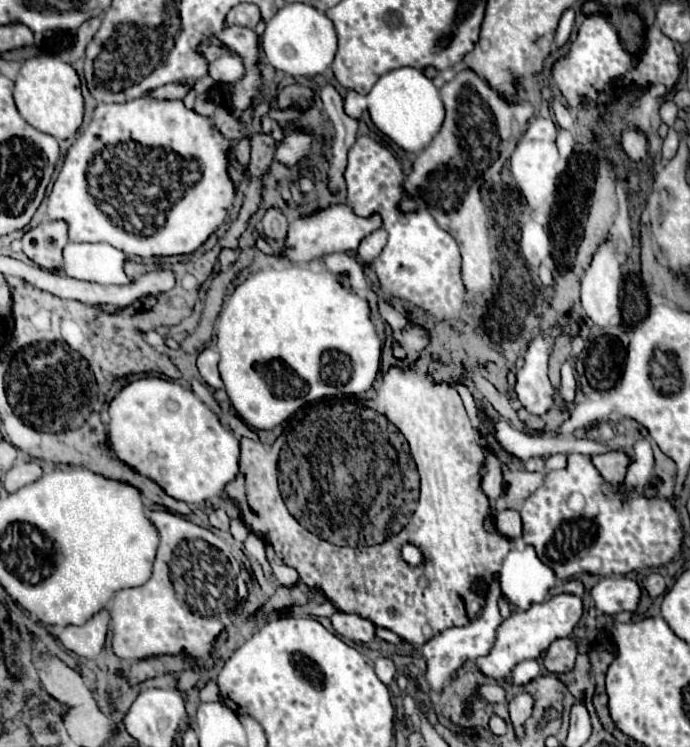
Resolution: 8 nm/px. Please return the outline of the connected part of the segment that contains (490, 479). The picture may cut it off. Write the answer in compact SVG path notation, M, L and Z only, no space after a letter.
M488 455L486 465L484 465L484 481L482 489L490 499L496 499L502 493L502 471L500 471L500 461L494 455Z

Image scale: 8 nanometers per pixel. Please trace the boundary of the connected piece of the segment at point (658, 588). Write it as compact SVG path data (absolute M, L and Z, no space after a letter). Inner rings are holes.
M650 573L650 575L644 579L644 587L646 587L646 591L650 593L650 597L658 597L658 595L664 593L666 581L664 581L664 577L658 575L658 573Z

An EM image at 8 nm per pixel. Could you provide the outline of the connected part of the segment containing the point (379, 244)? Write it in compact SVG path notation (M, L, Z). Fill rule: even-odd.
M376 229L372 231L370 235L366 235L362 241L360 241L360 247L358 247L358 255L366 261L366 263L372 263L380 251L384 249L386 245L386 231L384 229Z

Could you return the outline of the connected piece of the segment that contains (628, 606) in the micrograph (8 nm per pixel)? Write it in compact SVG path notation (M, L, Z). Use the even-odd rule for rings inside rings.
M604 577L592 589L596 609L606 615L636 611L640 595L642 591L638 583L630 577Z

